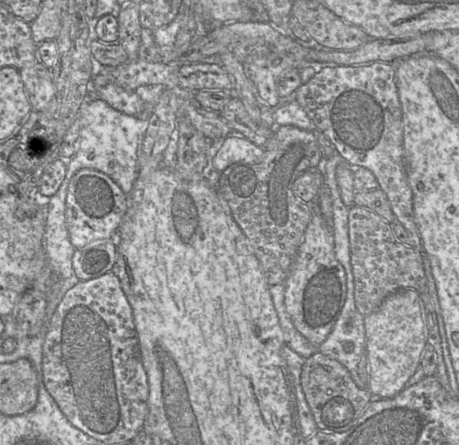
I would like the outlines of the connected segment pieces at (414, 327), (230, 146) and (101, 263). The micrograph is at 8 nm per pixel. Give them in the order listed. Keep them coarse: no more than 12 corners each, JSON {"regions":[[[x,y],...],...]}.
{"regions":[[[402,289],[364,316],[373,399],[403,391],[427,326]],[[227,136],[213,158],[221,173],[236,163],[258,164],[264,150]],[[102,240],[75,250],[75,277],[86,281],[112,271],[118,247]]]}

